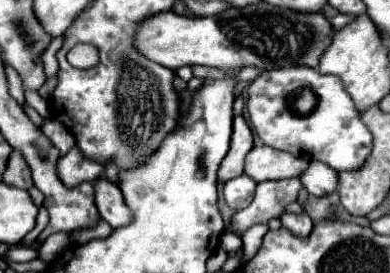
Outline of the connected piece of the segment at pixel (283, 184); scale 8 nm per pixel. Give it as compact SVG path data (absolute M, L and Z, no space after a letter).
M299 179L259 183L251 205L231 217L231 231L241 237L249 227L257 223L269 223L271 219L279 219L285 213L287 205L297 201L301 187L303 185Z

